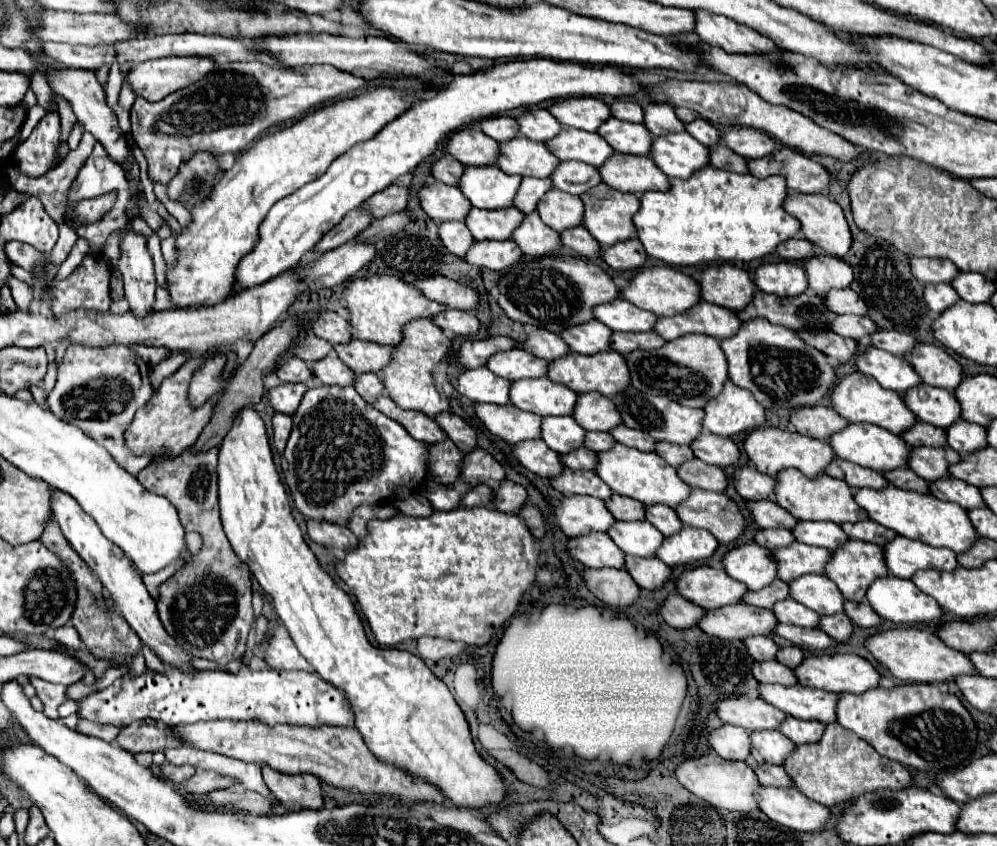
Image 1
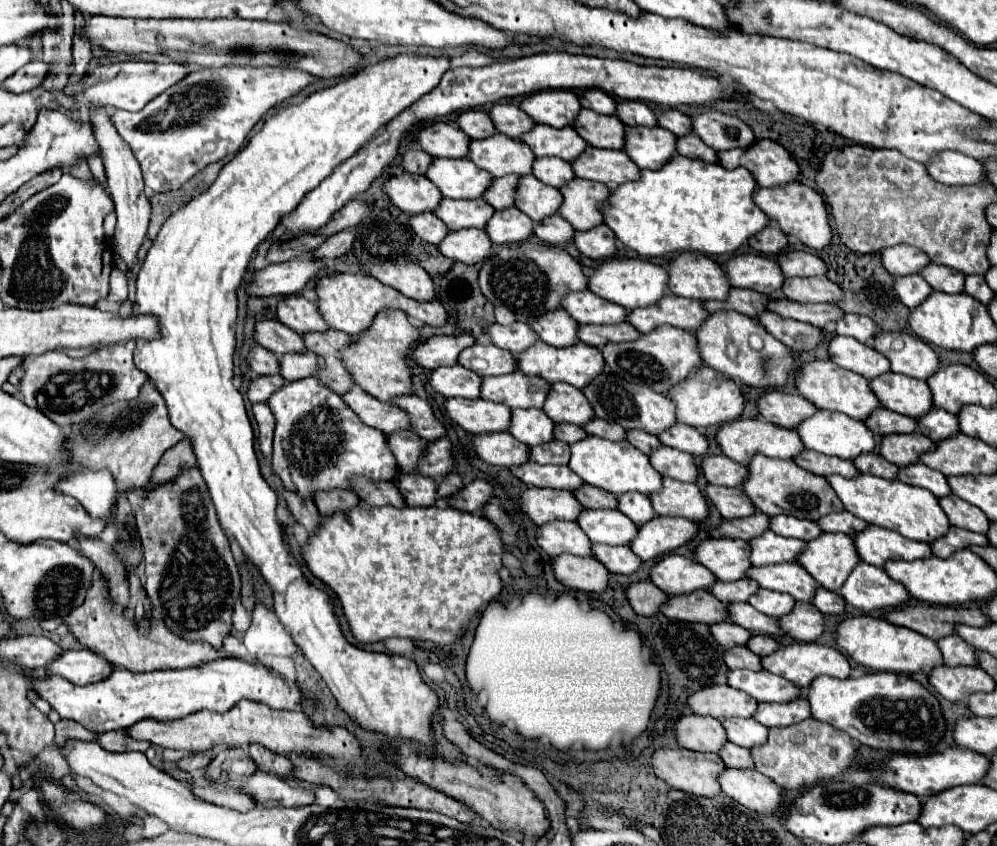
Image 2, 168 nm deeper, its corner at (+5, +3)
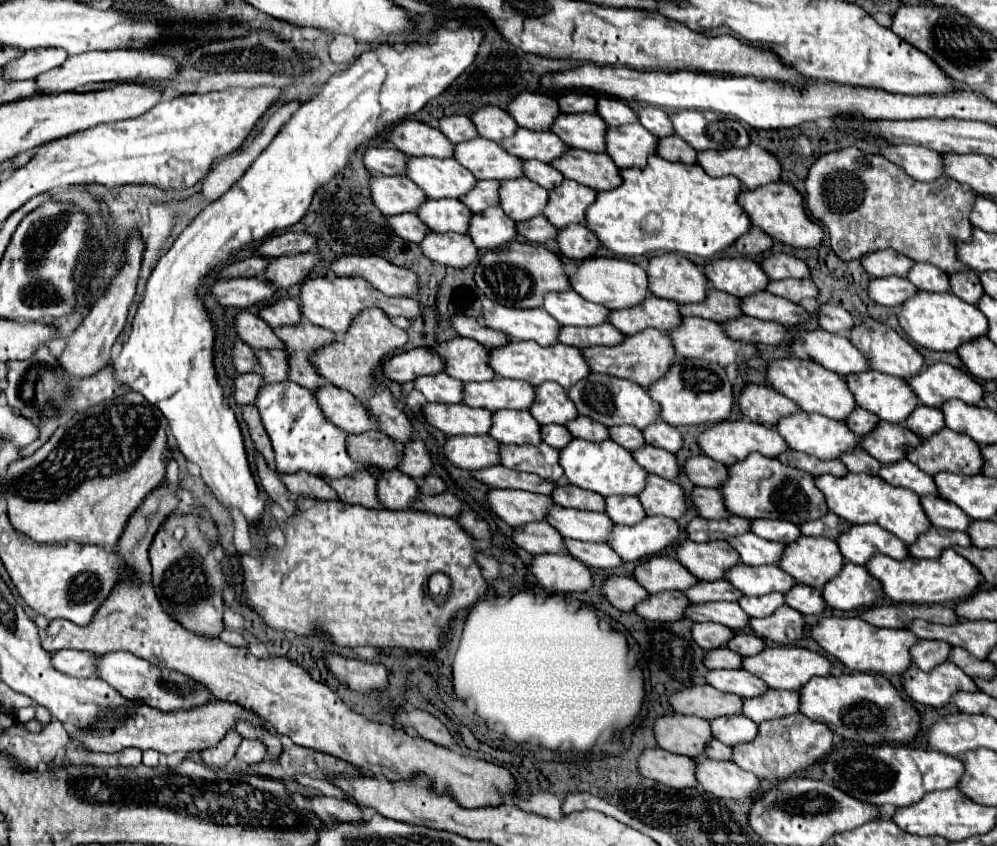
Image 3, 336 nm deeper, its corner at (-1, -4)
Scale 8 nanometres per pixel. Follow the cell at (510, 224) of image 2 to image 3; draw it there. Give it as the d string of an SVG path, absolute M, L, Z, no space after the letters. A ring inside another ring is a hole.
M488 208L480 214L474 214L468 234L480 250L496 250L502 244L512 242L516 232L516 222L502 214L502 208Z

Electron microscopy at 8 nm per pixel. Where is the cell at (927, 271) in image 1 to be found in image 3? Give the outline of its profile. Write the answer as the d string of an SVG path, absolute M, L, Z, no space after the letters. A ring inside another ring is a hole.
M888 248L888 250L866 254L862 258L862 266L874 278L880 278L880 276L900 276L902 278L910 272L910 266L914 266L914 262L906 258L904 254Z

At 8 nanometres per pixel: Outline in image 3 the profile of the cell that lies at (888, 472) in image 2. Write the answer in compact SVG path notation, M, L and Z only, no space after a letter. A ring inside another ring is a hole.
M862 448L858 450L852 450L852 454L844 454L840 458L850 472L856 472L856 474L870 474L870 476L878 476L880 472L880 462L876 458L872 458L870 454L866 454Z

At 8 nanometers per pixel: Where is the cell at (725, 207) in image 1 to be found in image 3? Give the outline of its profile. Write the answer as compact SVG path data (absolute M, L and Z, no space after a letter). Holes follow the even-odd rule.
M654 154L652 158L648 158L648 166L646 168L626 168L622 170L622 178L624 184L608 190L608 192L598 192L598 198L592 206L588 206L586 210L586 226L598 234L602 246L606 246L608 250L612 250L614 254L622 254L622 256L642 256L642 254L654 254L654 252L680 252L680 254L688 254L688 256L702 256L702 258L716 258L718 254L722 254L726 248L730 248L742 234L746 234L750 230L750 218L748 214L742 210L742 206L738 204L738 196L742 194L742 184L738 182L738 178L734 176L722 176L722 178L712 178L706 176L704 170L698 164L678 164L678 162L668 162L664 158L660 158L658 154Z

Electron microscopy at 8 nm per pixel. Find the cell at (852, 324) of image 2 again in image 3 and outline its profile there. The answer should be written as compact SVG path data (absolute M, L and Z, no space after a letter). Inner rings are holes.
M824 304L818 314L818 322L826 332L832 334L850 334L850 326L854 326L854 318L840 306L834 304Z

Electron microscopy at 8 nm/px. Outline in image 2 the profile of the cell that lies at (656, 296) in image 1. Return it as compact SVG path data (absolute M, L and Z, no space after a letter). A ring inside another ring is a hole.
M612 257L602 261L594 269L594 273L588 277L588 289L598 297L618 303L630 311L636 307L648 307L652 303L658 303L664 297L664 293L668 293L668 273L660 265L654 265L644 259Z

